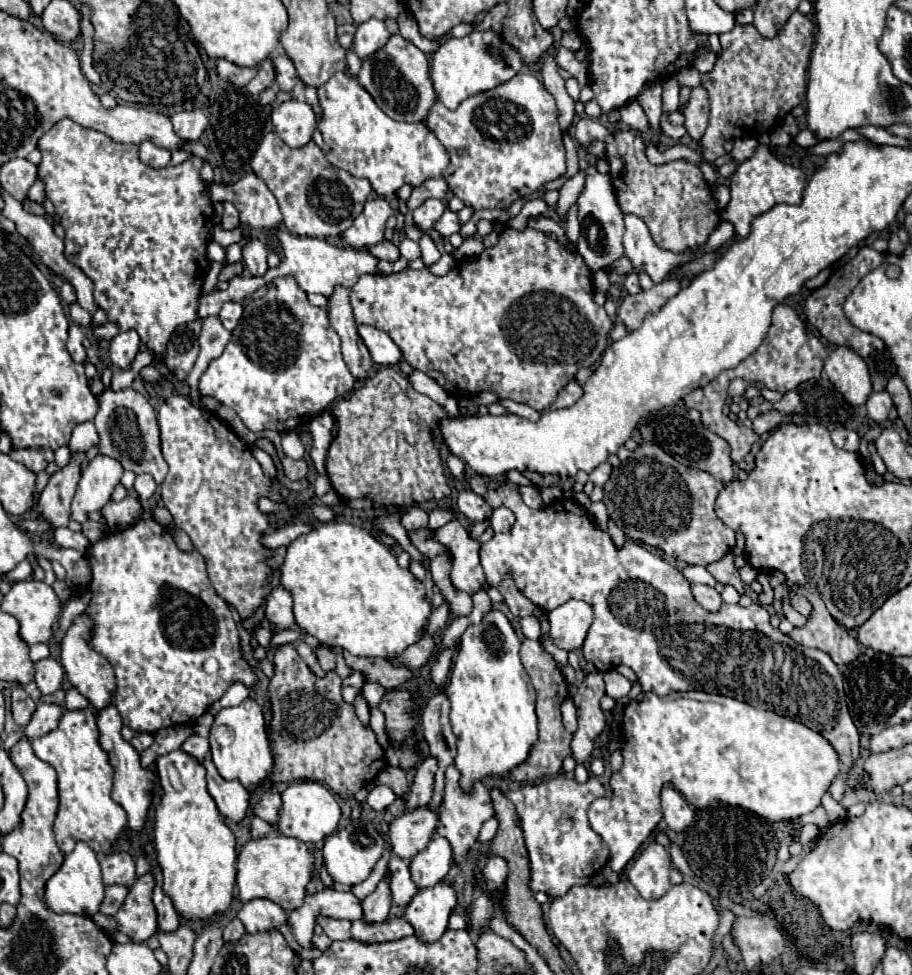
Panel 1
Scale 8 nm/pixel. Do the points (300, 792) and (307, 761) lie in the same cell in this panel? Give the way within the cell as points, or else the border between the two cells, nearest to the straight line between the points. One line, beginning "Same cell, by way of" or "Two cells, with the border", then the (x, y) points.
Two cells, with the border (286, 785), (304, 780), (318, 781), (320, 782), (320, 784), (323, 784), (325, 787), (328, 787), (333, 793), (335, 793), (335, 795)

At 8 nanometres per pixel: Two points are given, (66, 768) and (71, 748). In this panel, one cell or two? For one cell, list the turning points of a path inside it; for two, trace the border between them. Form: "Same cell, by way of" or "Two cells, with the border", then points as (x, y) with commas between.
Same cell, by way of (68, 757)

